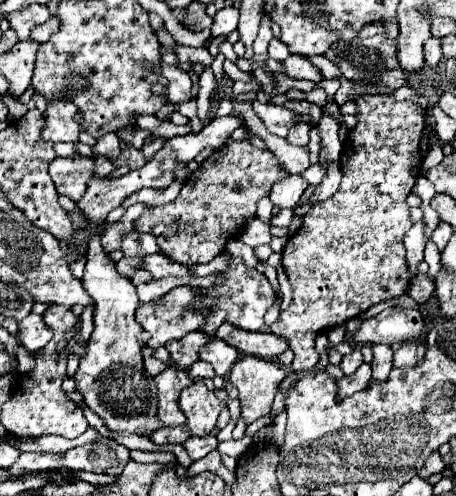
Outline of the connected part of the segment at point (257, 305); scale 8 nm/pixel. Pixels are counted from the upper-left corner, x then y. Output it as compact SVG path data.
M232 258L230 266L224 270L224 280L204 292L210 294L210 300L206 300L206 312L210 314L206 314L206 326L202 328L202 332L206 332L208 336L214 336L222 322L230 322L250 332L264 330L264 314L276 302L276 294L268 278L256 268L246 268L240 258Z

